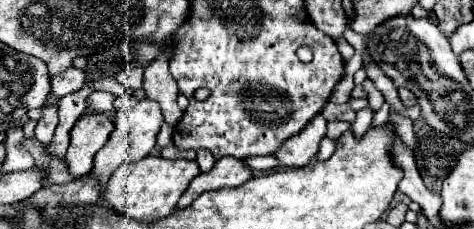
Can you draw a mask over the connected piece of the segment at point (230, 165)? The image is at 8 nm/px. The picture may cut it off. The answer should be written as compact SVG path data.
M224 156L220 160L216 160L214 168L206 174L198 174L188 190L182 194L182 198L178 200L174 212L180 212L180 210L186 210L194 198L198 198L202 192L206 190L220 190L220 188L236 188L240 184L244 184L246 180L252 178L252 170L242 164L242 160L236 160L232 156Z

